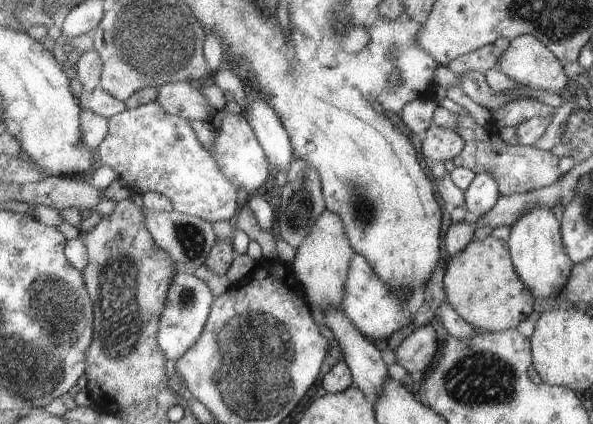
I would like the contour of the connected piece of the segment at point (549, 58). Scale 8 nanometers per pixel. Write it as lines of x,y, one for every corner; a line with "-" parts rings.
522,35
510,40
508,48
500,52
499,63
502,73
512,78
516,83
528,85
538,90
548,90
557,94
563,91
571,81
566,76
563,62
537,36

